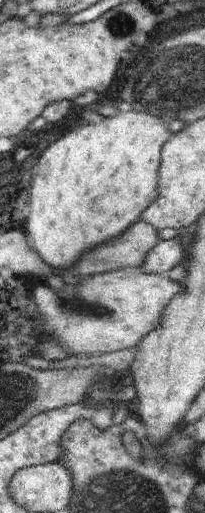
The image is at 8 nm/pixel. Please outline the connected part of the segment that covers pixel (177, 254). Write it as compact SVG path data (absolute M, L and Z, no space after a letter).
M159 240L145 256L140 268L148 274L167 273L181 260L187 260L188 251L181 248L175 240Z

